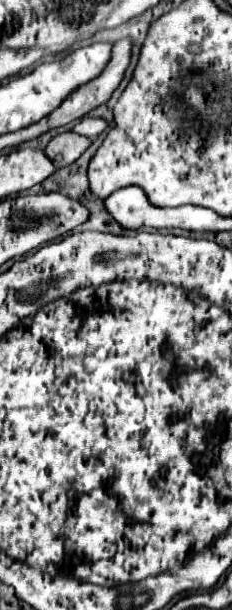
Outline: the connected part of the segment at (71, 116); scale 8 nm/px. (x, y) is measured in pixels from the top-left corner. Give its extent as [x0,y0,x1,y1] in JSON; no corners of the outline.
[47,38,133,128]

